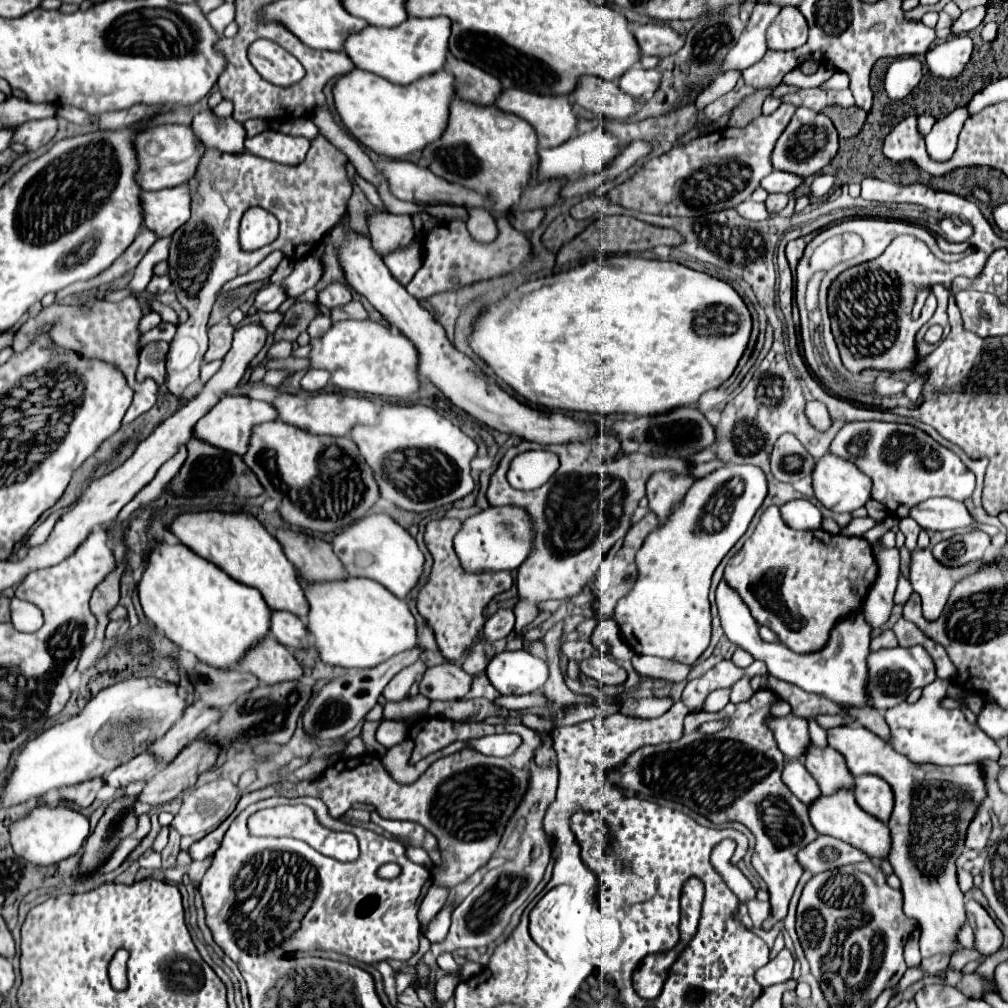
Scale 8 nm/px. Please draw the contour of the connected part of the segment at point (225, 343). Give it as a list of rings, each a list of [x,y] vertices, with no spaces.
[[[219,322],[209,328],[209,350],[205,354],[205,362],[221,360],[229,352],[233,332],[235,332],[235,328],[229,322]]]

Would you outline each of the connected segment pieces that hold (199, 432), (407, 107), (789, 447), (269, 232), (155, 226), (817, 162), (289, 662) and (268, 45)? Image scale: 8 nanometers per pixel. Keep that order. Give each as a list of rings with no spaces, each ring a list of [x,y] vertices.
[[[223,396],[213,408],[211,412],[205,414],[205,418],[201,418],[195,424],[195,436],[229,452],[235,452],[239,456],[247,454],[249,448],[249,440],[251,440],[251,432],[255,426],[265,424],[265,422],[273,422],[279,420],[279,414],[275,410],[273,404],[269,402],[261,402],[261,400],[253,400],[247,396]]]
[[[355,68],[337,80],[333,96],[343,124],[361,144],[387,158],[407,158],[443,136],[449,106],[455,100],[455,76],[443,70],[409,86],[397,86],[373,72]]]
[[[783,434],[771,452],[771,474],[791,484],[803,496],[813,496],[815,460],[793,434]]]
[[[253,206],[241,218],[239,246],[243,250],[257,250],[265,244],[271,244],[277,238],[277,234],[279,234],[279,220],[271,212]]]
[[[187,184],[157,192],[143,192],[143,224],[157,236],[171,236],[189,218],[191,190]]]
[[[797,108],[789,126],[777,140],[771,160],[777,170],[793,172],[793,174],[807,178],[807,176],[817,174],[823,166],[827,166],[833,160],[833,156],[837,154],[837,148],[839,148],[837,144],[839,144],[839,138],[837,138],[835,126],[831,124],[829,116],[825,116],[821,112],[813,112],[809,108]]]
[[[267,636],[259,646],[247,652],[239,668],[255,674],[265,684],[279,684],[285,680],[299,680],[303,668],[289,648],[279,644],[273,636]]]
[[[255,40],[249,46],[249,62],[255,70],[275,86],[293,86],[305,76],[301,62],[271,40]]]

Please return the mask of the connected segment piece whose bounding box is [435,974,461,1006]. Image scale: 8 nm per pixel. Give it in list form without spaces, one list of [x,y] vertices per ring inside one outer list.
[[[443,976],[441,980],[437,980],[437,986],[435,986],[435,998],[437,998],[437,1002],[439,1002],[439,1006],[445,1006],[447,1004],[447,1000],[451,998],[451,994],[453,994],[453,990],[455,990],[455,986],[461,982],[461,978],[459,976]]]

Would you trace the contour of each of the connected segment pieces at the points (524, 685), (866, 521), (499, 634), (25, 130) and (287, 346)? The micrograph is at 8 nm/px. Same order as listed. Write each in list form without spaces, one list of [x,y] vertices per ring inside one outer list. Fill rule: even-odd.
[[[527,650],[501,652],[489,660],[487,676],[503,696],[523,696],[537,692],[549,678],[547,662]]]
[[[851,518],[851,522],[847,526],[841,528],[841,534],[845,536],[863,536],[867,530],[871,530],[877,522],[873,518]]]
[[[499,608],[491,618],[487,618],[487,622],[483,626],[483,642],[509,636],[513,626],[515,626],[513,608]]]
[[[43,118],[43,120],[31,120],[31,122],[25,122],[21,126],[11,126],[9,128],[13,132],[13,138],[11,138],[11,144],[15,142],[21,142],[27,146],[29,152],[41,148],[43,144],[47,144],[55,132],[57,132],[57,120],[55,118]]]
[[[277,342],[275,348],[269,348],[269,358],[289,358],[291,356],[291,342]]]

